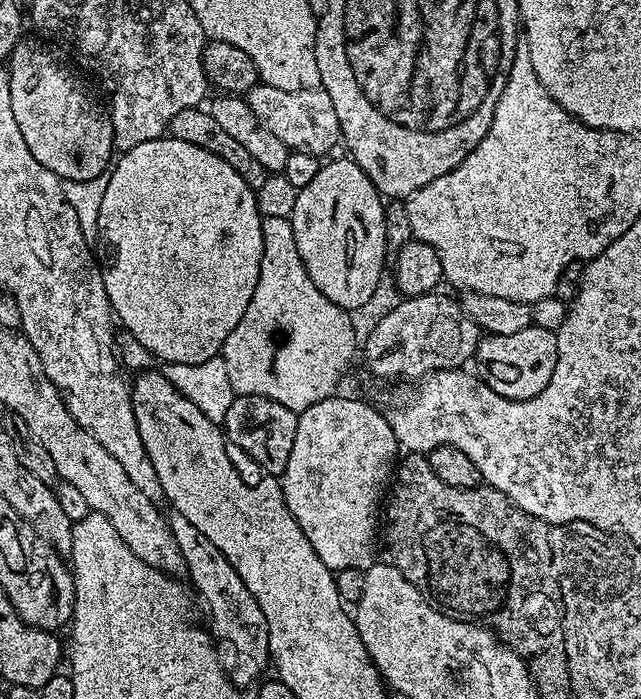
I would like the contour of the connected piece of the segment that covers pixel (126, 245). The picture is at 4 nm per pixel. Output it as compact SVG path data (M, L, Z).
M171 138L151 140L127 149L121 156L124 157L121 160L119 157L108 172L109 182L102 197L102 206L99 207L95 245L115 319L124 323L122 328L125 333L136 338L153 358L162 360L165 365L206 362L221 355L226 338L230 338L234 326L242 322L242 314L246 314L246 306L250 306L250 298L254 298L254 286L258 286L258 274L262 266L262 217L256 205L256 193L218 154L210 154L210 150L202 150L202 146L190 146L190 142Z

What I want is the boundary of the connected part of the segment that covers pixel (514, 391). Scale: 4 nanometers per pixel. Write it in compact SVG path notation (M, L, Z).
M531 326L516 334L501 336L485 335L476 348L475 363L480 363L480 372L491 391L508 400L529 400L547 386L558 362L556 333L550 327Z

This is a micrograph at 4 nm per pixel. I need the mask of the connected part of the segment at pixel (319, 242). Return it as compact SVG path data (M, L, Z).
M329 159L314 175L312 184L299 189L297 204L291 214L294 242L298 242L298 254L318 290L330 298L339 308L355 310L360 308L376 292L380 275L386 261L386 226L384 225L384 205L379 190L370 178L356 165L355 160Z

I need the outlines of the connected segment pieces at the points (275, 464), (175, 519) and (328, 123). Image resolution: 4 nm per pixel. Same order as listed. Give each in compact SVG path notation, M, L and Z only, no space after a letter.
M237 396L226 413L222 431L233 449L241 448L264 471L261 473L276 478L286 470L286 462L290 462L294 434L298 434L298 415L282 406L282 402L274 402L270 398Z
M171 509L166 519L174 534L174 542L178 542L178 550L182 550L182 558L188 567L190 580L196 583L201 598L212 607L211 631L219 639L221 636L225 640L225 645L236 652L242 664L251 664L256 670L269 667L266 618L260 607L256 605L254 594L246 590L246 582L238 578L238 570L230 566L226 554L222 554L222 550L218 550L218 546L214 546L214 542L210 542L210 538L206 538L206 534L202 534L202 531L183 514Z
M261 82L246 93L246 99L250 110L258 114L258 120L266 126L266 130L270 130L270 134L274 134L281 142L286 142L293 152L308 152L317 158L324 158L336 143L341 143L338 113L334 111L334 102L330 102L330 94L326 94L321 87L278 90L278 86Z

